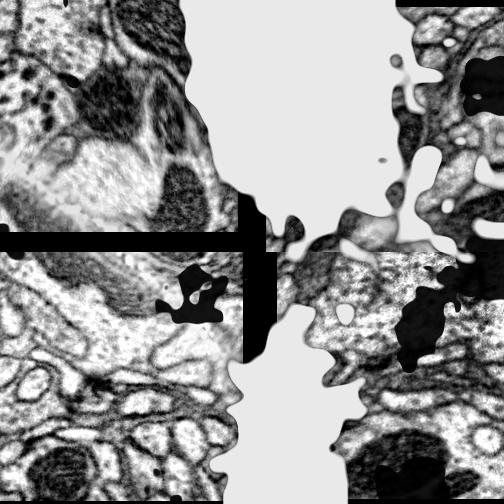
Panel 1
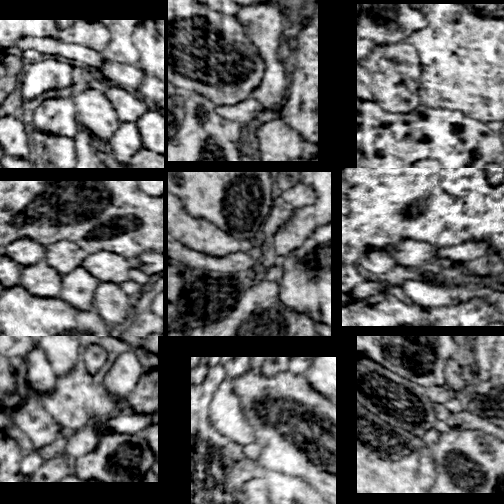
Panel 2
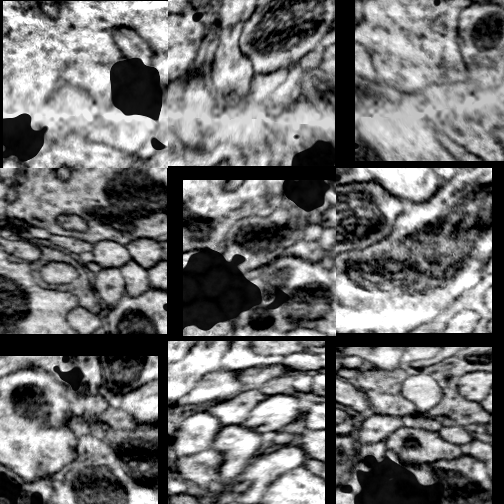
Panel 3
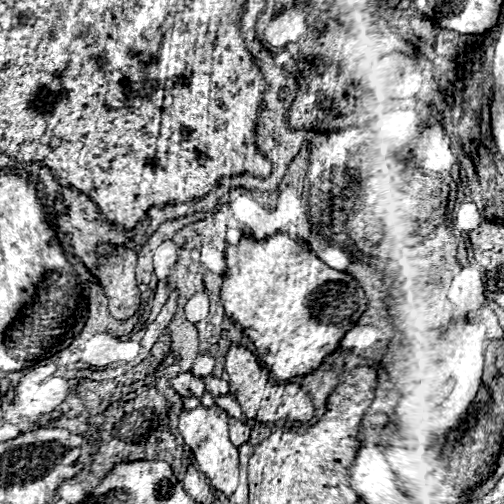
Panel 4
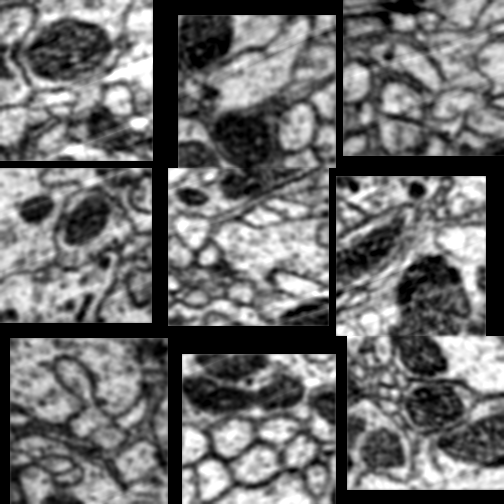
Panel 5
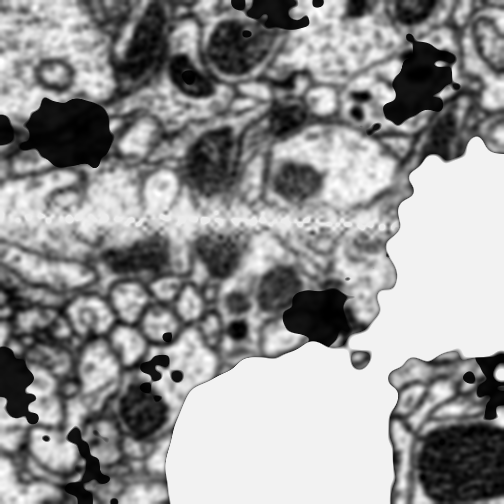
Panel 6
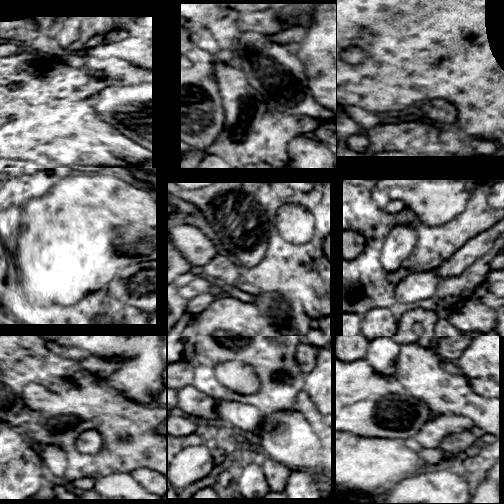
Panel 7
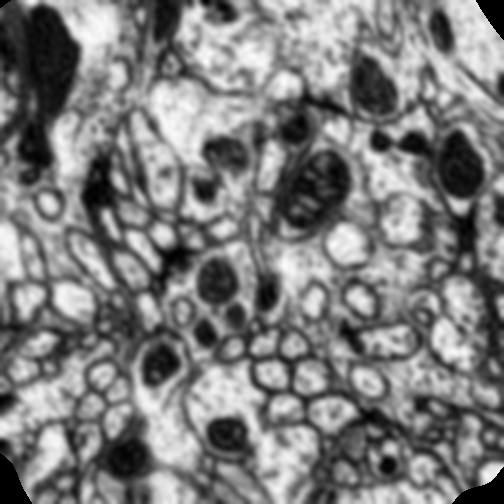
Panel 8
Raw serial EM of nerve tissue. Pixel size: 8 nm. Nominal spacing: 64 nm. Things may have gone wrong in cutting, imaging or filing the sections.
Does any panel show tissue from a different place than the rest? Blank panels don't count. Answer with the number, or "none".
4

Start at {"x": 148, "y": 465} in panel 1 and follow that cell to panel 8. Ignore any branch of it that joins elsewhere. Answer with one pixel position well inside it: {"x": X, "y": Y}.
{"x": 20, "y": 370}

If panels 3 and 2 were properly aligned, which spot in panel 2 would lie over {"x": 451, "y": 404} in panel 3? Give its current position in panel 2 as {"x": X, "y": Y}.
{"x": 89, "y": 395}

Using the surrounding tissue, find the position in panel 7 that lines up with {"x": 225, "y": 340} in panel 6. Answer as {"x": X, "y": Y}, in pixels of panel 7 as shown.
{"x": 293, "y": 366}

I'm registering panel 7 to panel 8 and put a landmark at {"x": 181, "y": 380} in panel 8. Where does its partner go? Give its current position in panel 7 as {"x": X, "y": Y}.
{"x": 308, "y": 419}

